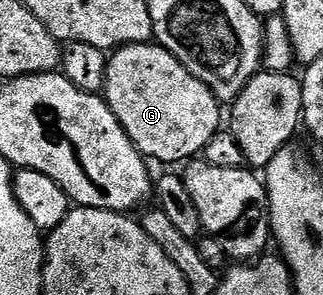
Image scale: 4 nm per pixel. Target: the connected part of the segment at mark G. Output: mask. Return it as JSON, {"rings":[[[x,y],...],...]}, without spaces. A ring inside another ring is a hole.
{"rings":[[[135,42],[132,46],[119,47],[109,57],[108,74],[104,78],[102,94],[108,107],[115,112],[120,123],[124,125],[124,131],[148,160],[157,158],[160,162],[187,163],[203,152],[208,141],[221,129],[222,106],[213,87],[159,44]]]}

